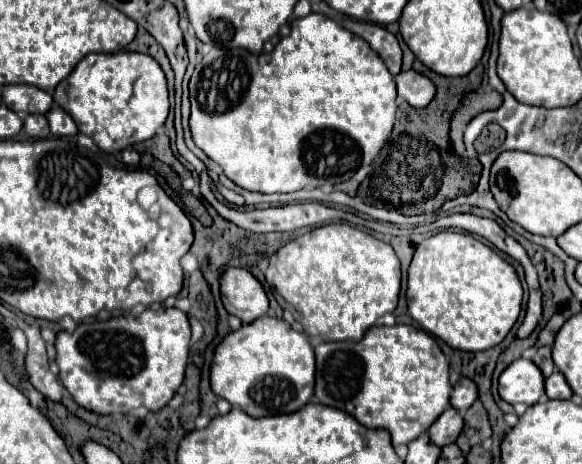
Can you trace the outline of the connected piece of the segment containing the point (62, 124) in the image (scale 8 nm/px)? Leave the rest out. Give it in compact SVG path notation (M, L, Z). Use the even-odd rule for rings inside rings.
M60 106L52 108L52 114L48 114L50 130L54 136L74 136L78 134L78 128L68 112L64 112Z

